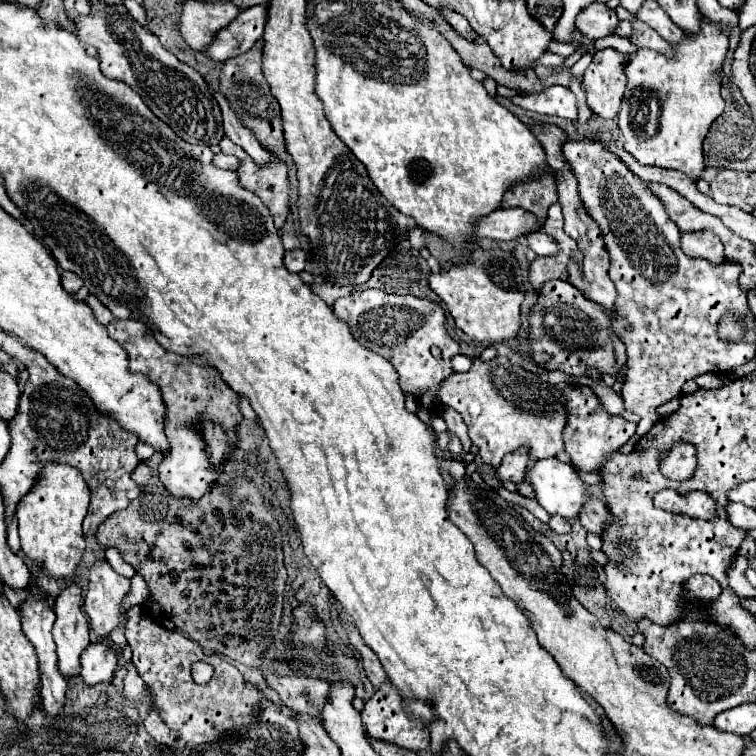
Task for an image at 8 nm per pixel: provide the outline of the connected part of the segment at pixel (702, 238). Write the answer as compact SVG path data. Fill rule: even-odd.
M688 232L682 234L682 250L690 258L702 258L710 264L722 264L724 246L714 232Z

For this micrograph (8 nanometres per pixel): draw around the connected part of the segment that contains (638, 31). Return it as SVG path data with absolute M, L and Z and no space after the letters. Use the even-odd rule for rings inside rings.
M634 20L632 22L632 28L634 28L634 34L632 34L632 42L638 44L640 48L652 48L656 52L662 52L666 58L672 58L674 56L674 50L672 50L672 44L664 42L656 32L654 28L648 28L644 22L640 20Z

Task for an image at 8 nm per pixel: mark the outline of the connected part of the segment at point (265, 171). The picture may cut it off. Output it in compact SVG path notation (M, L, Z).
M224 136L220 140L220 150L224 154L234 154L240 160L240 168L236 170L242 188L252 190L254 194L258 194L262 198L262 202L268 206L276 228L282 228L286 224L286 218L290 214L290 186L288 186L288 164L284 160L280 160L276 154L270 154L270 162L266 164L256 164L238 144L232 144L232 140L228 136Z

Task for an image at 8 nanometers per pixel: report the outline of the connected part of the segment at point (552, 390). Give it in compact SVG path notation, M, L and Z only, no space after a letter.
M496 356L490 362L472 358L472 368L464 374L450 374L436 392L444 406L462 414L468 426L472 444L480 448L480 460L490 466L498 466L506 454L516 452L522 446L530 448L532 462L554 458L564 452L564 428L568 422L568 410L564 394L550 382L542 382L538 374L512 364L506 356Z

